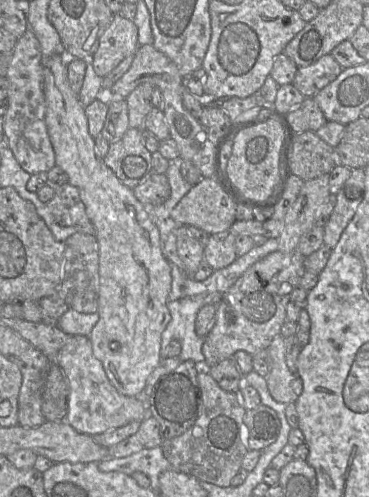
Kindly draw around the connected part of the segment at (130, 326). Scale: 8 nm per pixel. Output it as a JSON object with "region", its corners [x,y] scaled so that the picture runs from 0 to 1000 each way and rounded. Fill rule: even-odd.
{"region":[[[114,113],[114,135],[122,247],[149,308],[149,332],[182,350],[184,368],[211,378],[233,433],[260,461],[268,497],[268,644],[241,674],[252,712],[274,726],[312,783],[339,797],[366,799],[436,726],[436,676],[463,644],[453,618],[466,569],[463,535],[442,511],[434,469],[404,425],[366,396],[358,380],[339,374],[257,308],[257,280],[241,268],[230,215],[184,165],[182,113]]]}

